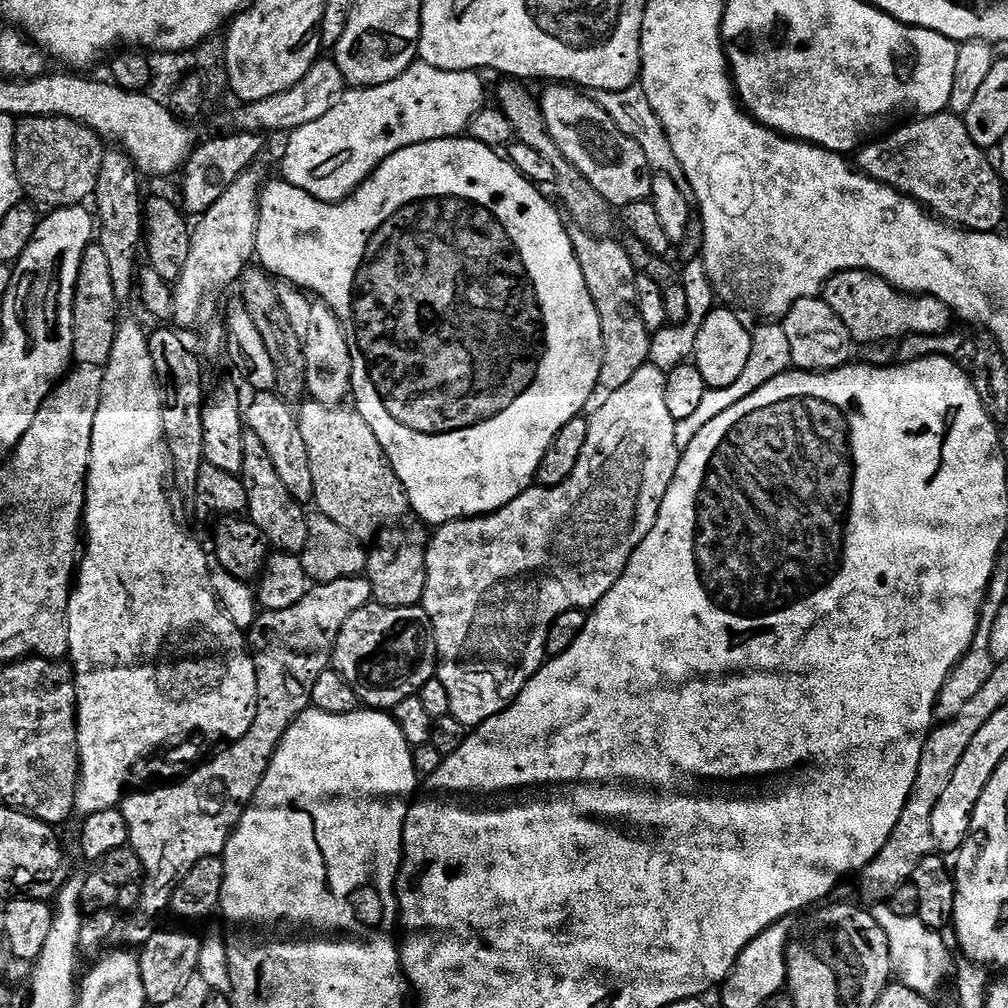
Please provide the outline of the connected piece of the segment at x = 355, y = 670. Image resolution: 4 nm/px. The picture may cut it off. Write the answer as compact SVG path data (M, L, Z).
M377 602L362 606L358 610L354 610L354 614L350 614L350 618L346 618L346 626L342 626L342 630L336 639L336 647L334 649L334 667L337 672L342 674L342 678L346 678L346 682L350 682L350 686L354 690L354 694L358 694L361 705L368 710L391 710L394 706L398 706L398 702L402 702L402 698L410 698L419 693L420 687L428 680L433 679L438 672L438 661L436 658L436 635L432 632L432 623L426 614L423 606L411 608L391 608L388 605L382 605Z

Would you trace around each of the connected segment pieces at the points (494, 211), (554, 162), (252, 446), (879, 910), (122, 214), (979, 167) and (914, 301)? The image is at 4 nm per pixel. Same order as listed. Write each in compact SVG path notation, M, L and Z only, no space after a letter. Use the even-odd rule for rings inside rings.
M471 138L431 140L414 146L406 146L394 154L390 154L390 158L382 161L372 171L372 175L365 178L350 196L347 196L345 200L339 200L336 204L329 204L326 200L314 198L310 194L306 194L306 190L288 183L283 178L277 178L273 184L271 182L265 183L260 189L260 213L258 214L258 238L256 239L255 254L259 267L273 277L279 278L281 276L282 279L286 280L284 282L289 285L319 298L323 303L330 306L330 310L334 310L338 322L342 322L342 330L348 339L350 358L352 359L351 395L354 400L356 396L354 407L357 412L362 414L362 418L366 418L366 422L370 422L370 430L374 430L378 442L382 442L382 450L386 450L386 458L394 466L394 474L398 474L404 491L408 494L409 509L413 513L417 512L426 523L432 524L431 526L449 524L455 520L466 520L473 516L488 516L499 508L507 506L514 498L518 498L518 494L522 494L528 488L533 487L538 466L542 462L546 450L550 450L550 442L554 442L558 430L562 430L562 426L566 426L566 422L570 422L575 416L581 415L586 406L586 398L590 398L590 394L598 391L596 386L598 370L602 370L602 358L604 357L602 326L598 318L598 310L590 298L586 278L582 278L582 266L578 266L578 258L574 254L569 229L567 227L564 229L565 217L562 215L561 209L551 200L552 205L540 192L543 191L537 185L530 183L497 149L488 148L482 142Z
M506 80L502 83L504 84L496 94L498 108L512 124L515 139L521 144L533 147L543 159L549 161L550 166L554 167L554 191L557 192L559 198L557 201L563 206L567 217L574 220L572 222L575 227L586 230L588 234L594 234L595 237L609 237L613 233L611 231L614 226L616 227L616 218L611 205L605 202L598 190L595 190L594 186L586 180L586 176L562 154L554 138L546 130L545 116L540 110L539 101L535 95L532 96L527 90L529 87L521 81Z
M249 430L245 431L242 438L242 470L239 477L246 486L247 519L252 520L254 526L258 526L258 530L262 530L269 545L276 552L293 554L303 552L308 533L308 516L305 505L299 504L294 498L294 494L290 494L290 490L286 490L282 478L278 478L274 461L270 458L266 446L262 446L258 434Z
M887 903L877 904L871 909L871 914L887 941L890 942L890 958L892 959L893 973L898 977L899 983L905 984L910 990L929 998L935 997L935 992L944 983L951 981L954 976L954 953L948 949L939 931L928 928L915 916L904 917L893 913Z
M119 146L104 149L102 166L98 166L98 182L92 196L96 200L94 207L94 240L102 246L106 254L110 275L114 281L114 294L117 301L133 299L134 273L137 271L136 250L140 250L144 238L144 201L145 193L140 193L141 173L130 154Z
M951 110L909 119L895 130L865 143L859 149L859 156L858 168L865 176L924 205L939 219L957 228L966 228L970 232L996 232L1004 220L1005 181L1001 180L997 165L988 161L989 153L976 145L963 119Z
M863 270L840 272L830 277L824 285L822 298L842 318L846 330L850 330L853 341L865 344L879 340L899 341L905 336L921 336L949 331L953 327L954 313L933 296L918 296L901 292L881 276Z

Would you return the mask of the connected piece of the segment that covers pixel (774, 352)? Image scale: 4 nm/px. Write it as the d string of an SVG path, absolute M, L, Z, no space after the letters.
M760 322L757 328L751 329L751 334L750 362L746 362L746 370L742 370L742 378L738 378L738 382L730 382L730 386L709 388L708 393L702 398L702 403L695 408L694 414L690 414L690 418L677 420L676 445L681 450L690 446L690 442L694 442L694 434L698 434L698 430L702 430L702 426L706 426L706 422L714 422L714 418L718 418L718 414L726 414L726 410L730 410L730 406L742 402L742 398L754 394L754 390L766 386L766 382L778 378L783 372L789 371L793 367L790 342L786 339L783 323Z

